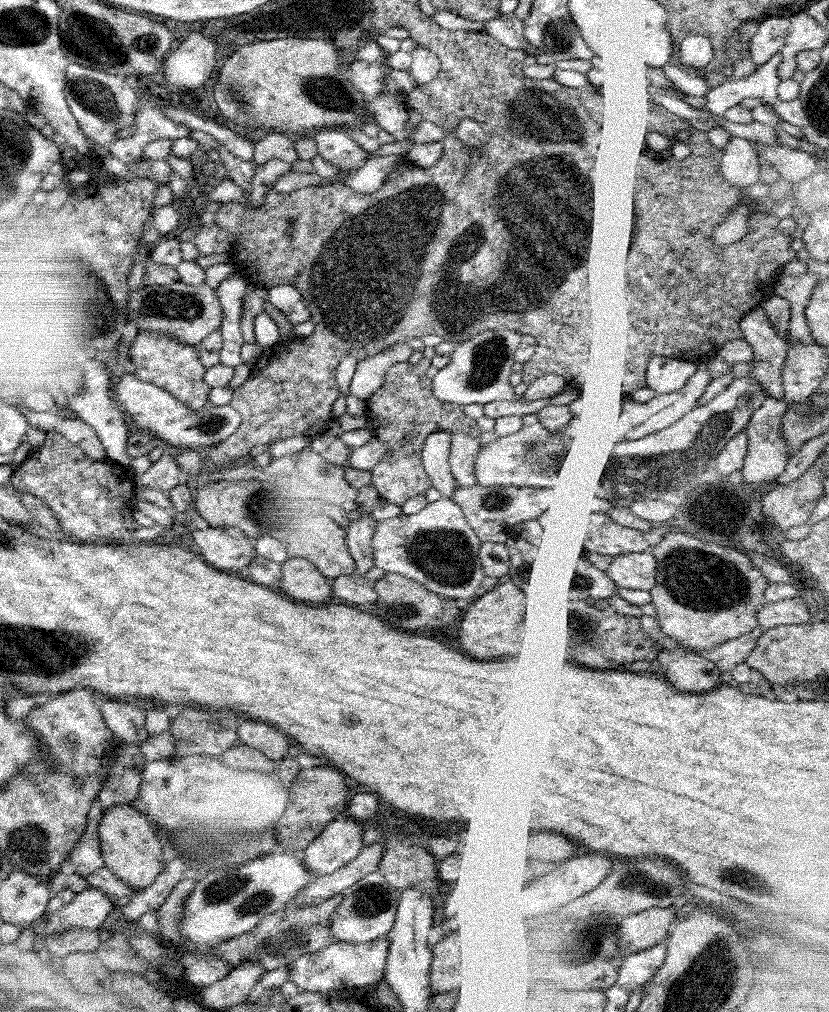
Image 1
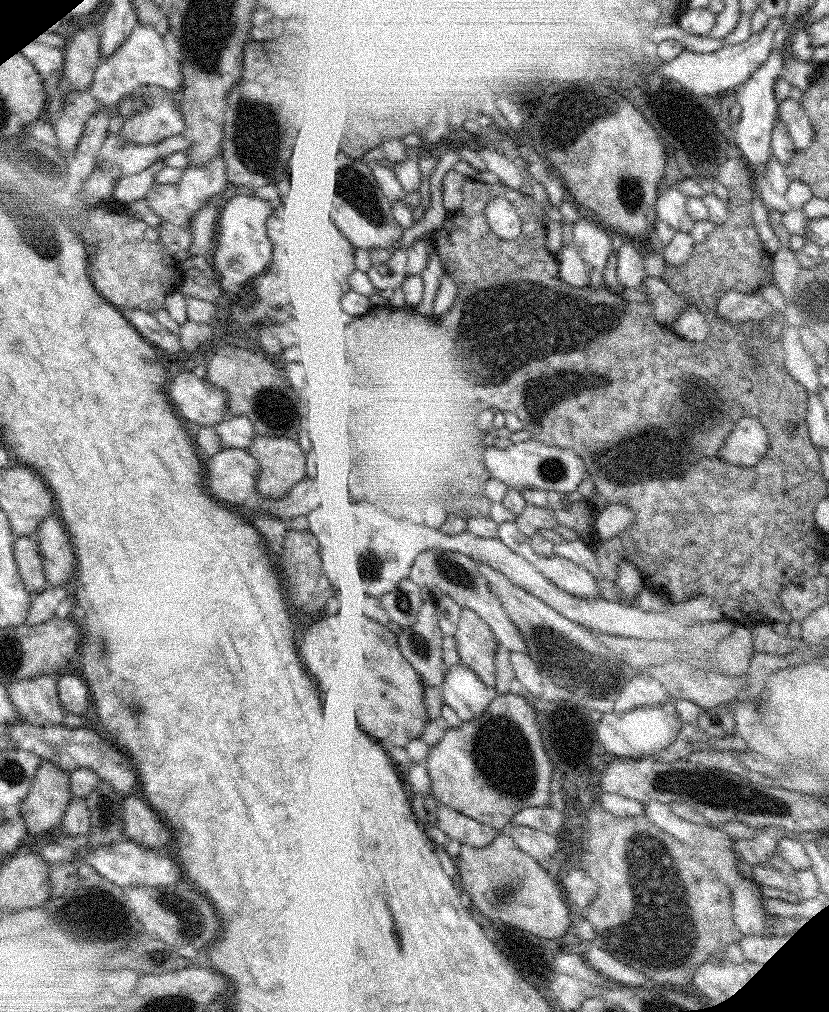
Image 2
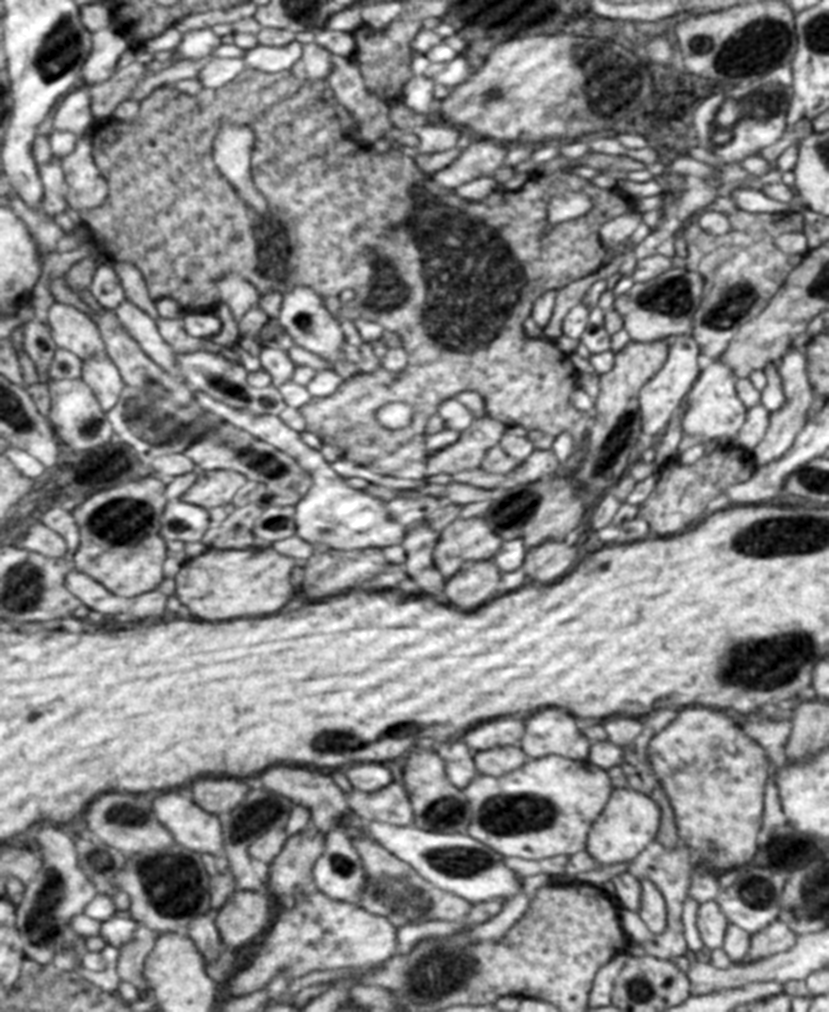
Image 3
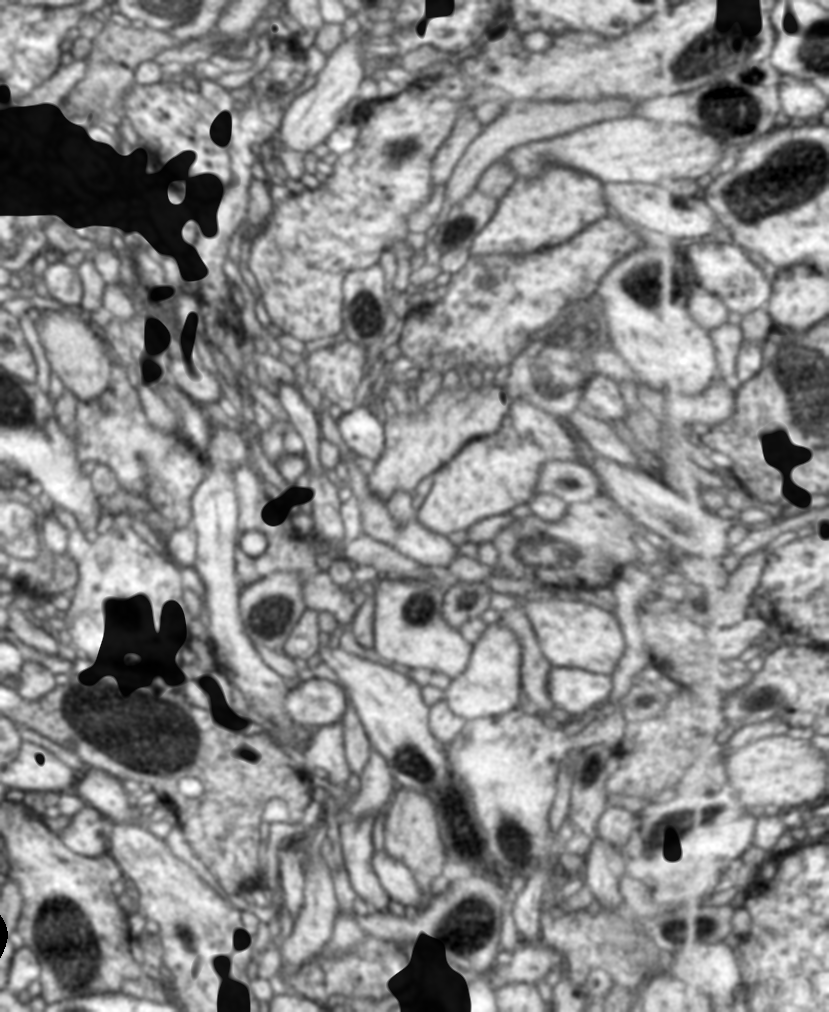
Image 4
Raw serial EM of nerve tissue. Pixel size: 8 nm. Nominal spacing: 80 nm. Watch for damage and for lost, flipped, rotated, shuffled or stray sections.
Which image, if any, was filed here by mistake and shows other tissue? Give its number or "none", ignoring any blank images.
4

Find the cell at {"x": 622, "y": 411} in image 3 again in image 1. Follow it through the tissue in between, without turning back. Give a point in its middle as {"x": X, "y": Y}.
{"x": 174, "y": 367}

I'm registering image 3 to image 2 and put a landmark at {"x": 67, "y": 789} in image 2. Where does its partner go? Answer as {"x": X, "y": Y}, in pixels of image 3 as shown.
{"x": 298, "y": 832}

